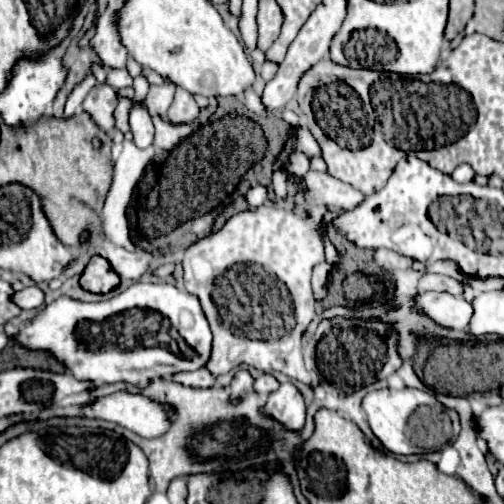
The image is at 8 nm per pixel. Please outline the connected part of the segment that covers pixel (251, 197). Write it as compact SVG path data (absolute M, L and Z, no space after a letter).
M254 187L254 189L248 189L246 193L246 201L250 207L260 207L264 201L266 201L266 189L264 187Z

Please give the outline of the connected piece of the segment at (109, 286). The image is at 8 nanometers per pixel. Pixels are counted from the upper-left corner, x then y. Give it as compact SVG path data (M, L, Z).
M94 255L88 267L84 269L80 283L92 293L108 293L120 285L120 275L110 267L110 263L104 257Z

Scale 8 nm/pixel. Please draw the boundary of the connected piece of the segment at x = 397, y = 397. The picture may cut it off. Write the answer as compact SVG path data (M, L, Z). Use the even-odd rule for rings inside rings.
M382 389L382 391L372 391L364 397L362 401L362 409L366 411L366 417L368 417L368 425L372 427L374 435L382 441L382 445L396 453L396 455L414 455L414 453L430 453L432 449L422 449L418 445L414 445L408 437L408 421L412 417L412 413L424 405L428 399L422 399L420 401L420 395L426 395L426 393L420 393L416 389L402 389L402 391L396 391L396 389Z

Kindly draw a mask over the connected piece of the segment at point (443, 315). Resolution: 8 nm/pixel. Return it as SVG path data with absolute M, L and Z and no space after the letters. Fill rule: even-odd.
M420 293L414 299L414 309L442 329L466 329L470 321L470 303L450 293Z

